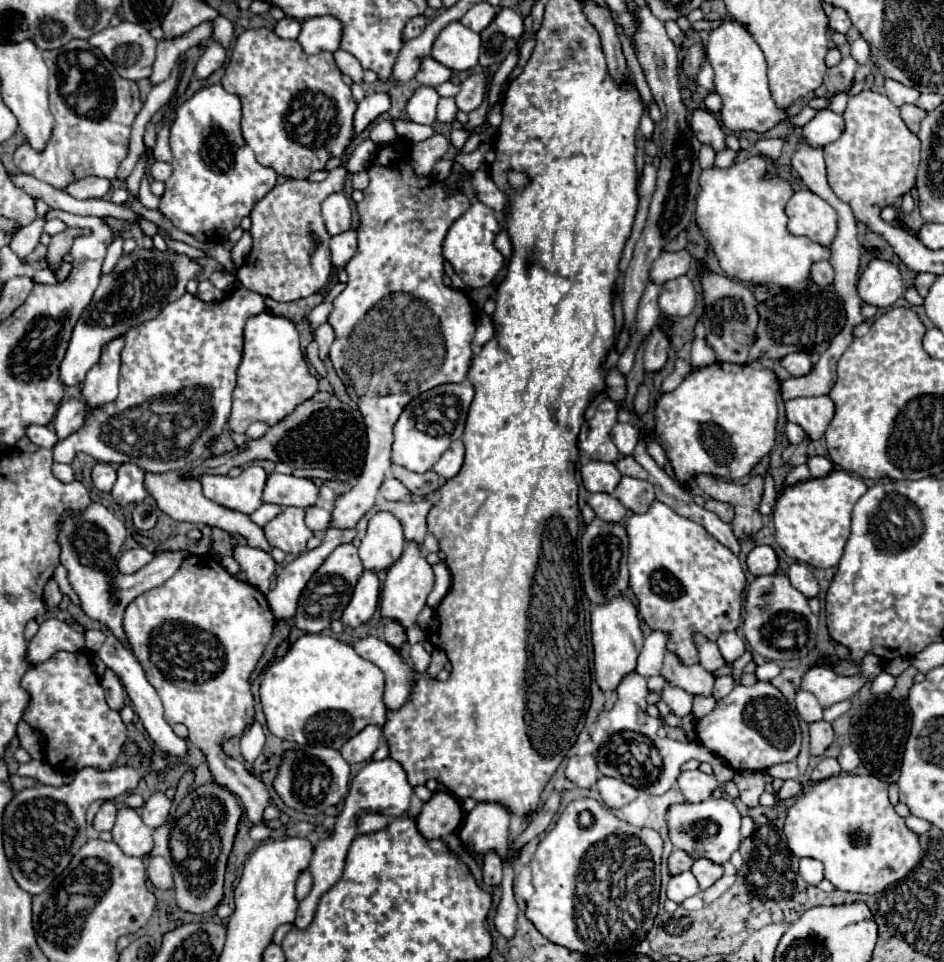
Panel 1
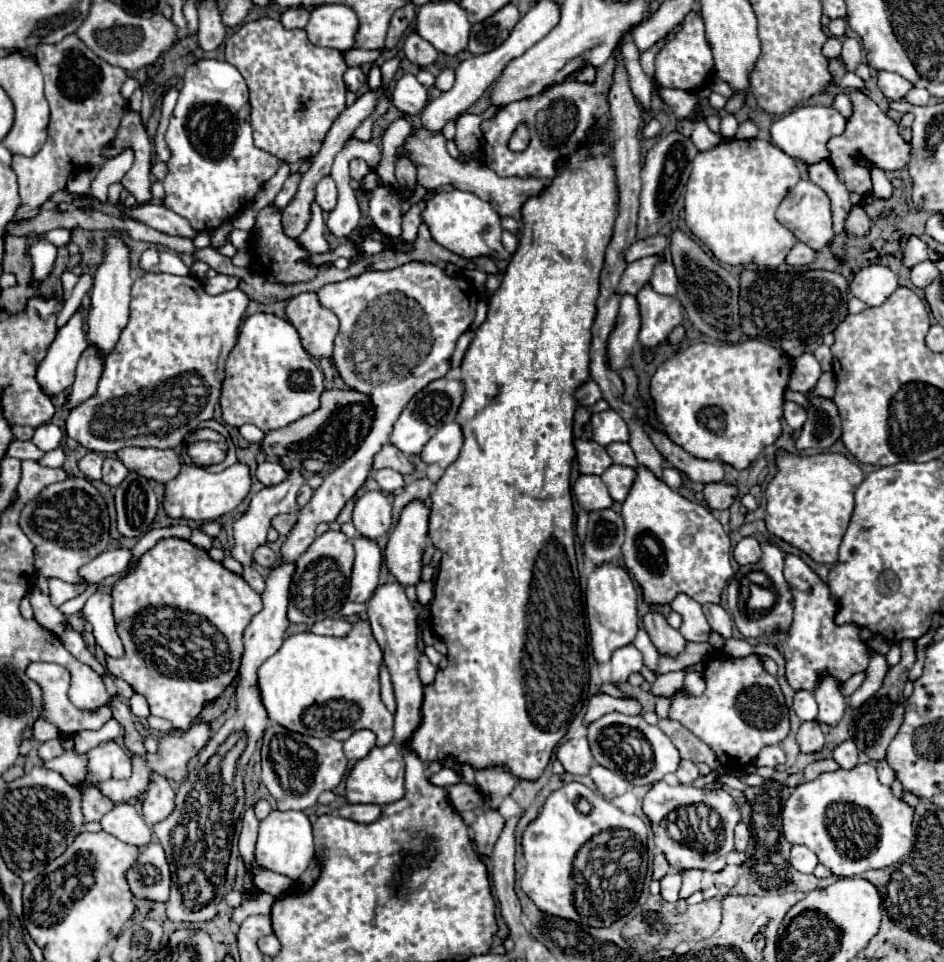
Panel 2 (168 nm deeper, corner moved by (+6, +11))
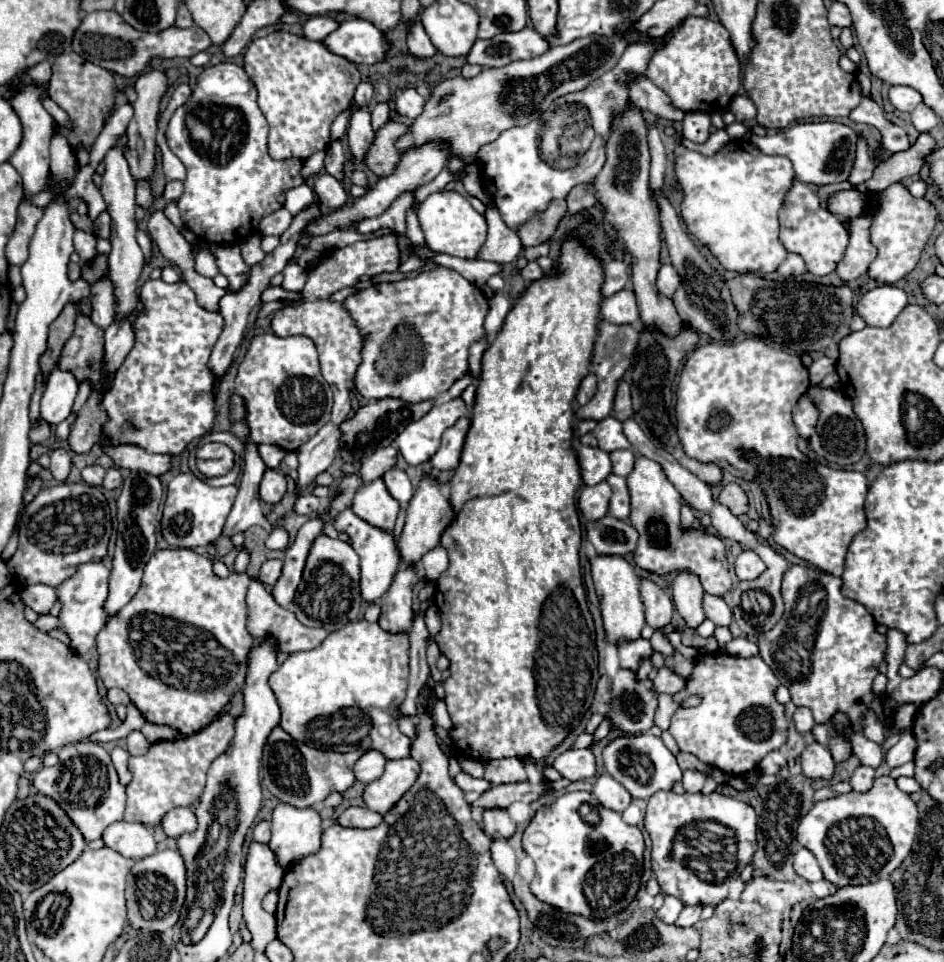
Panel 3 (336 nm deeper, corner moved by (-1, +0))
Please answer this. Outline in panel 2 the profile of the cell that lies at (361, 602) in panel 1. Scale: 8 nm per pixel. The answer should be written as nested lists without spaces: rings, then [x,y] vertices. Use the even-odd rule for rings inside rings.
[[[365,537],[353,539],[353,545],[355,545],[355,565],[351,573],[349,601],[367,603],[369,597],[373,597],[379,583],[381,551],[375,541]]]

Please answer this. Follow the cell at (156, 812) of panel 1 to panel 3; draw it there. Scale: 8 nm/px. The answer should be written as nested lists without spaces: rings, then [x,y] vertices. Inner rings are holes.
[[[174,808],[162,820],[162,830],[170,838],[180,838],[182,834],[194,832],[198,828],[198,820],[192,808]]]

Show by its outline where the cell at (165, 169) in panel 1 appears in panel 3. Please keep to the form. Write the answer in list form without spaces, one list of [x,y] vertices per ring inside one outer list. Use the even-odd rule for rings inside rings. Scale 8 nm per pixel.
[[[166,182],[166,190],[164,190],[164,198],[166,202],[176,202],[184,192],[184,186],[180,182]]]

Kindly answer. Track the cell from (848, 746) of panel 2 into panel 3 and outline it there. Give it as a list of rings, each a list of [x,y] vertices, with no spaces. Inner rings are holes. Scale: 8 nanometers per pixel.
[[[860,766],[854,776],[850,778],[850,786],[856,790],[856,792],[870,792],[874,784],[874,770],[868,768],[868,766]]]

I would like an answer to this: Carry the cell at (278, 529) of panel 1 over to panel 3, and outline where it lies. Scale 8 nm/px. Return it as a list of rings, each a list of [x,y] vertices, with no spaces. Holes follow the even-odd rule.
[[[274,528],[266,540],[268,550],[284,550],[288,544],[288,532],[282,528]]]

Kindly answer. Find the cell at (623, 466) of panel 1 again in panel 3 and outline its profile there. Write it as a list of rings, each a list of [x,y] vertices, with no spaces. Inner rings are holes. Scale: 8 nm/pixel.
[[[630,448],[628,450],[614,450],[614,452],[610,452],[610,460],[612,460],[612,474],[628,476],[634,468],[636,454]]]

